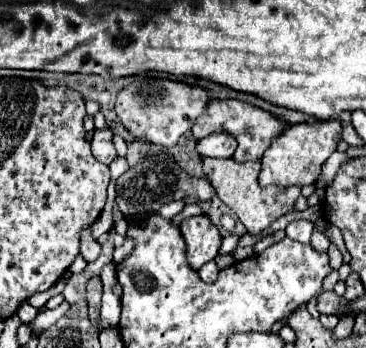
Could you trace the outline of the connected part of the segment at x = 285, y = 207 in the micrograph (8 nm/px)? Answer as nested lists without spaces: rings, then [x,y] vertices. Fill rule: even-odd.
[[[202,158],[204,164],[204,174],[210,180],[210,184],[214,186],[218,198],[232,208],[232,212],[238,216],[238,220],[246,226],[248,234],[256,236],[262,230],[266,230],[274,220],[278,220],[280,216],[294,212],[294,204],[300,196],[300,188],[298,186],[290,186],[290,188],[280,188],[280,186],[268,186],[268,188],[260,188],[258,186],[258,176],[261,170],[260,162],[246,162],[246,164],[238,164],[232,158],[228,160],[220,160],[220,158]]]

